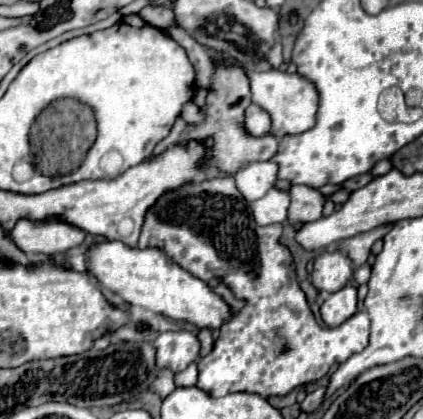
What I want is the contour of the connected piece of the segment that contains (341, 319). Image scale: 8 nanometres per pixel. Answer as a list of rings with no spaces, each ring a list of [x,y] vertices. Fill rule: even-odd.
[[[345,285],[343,289],[331,293],[321,305],[321,319],[329,327],[337,327],[345,323],[357,311],[357,289]]]

